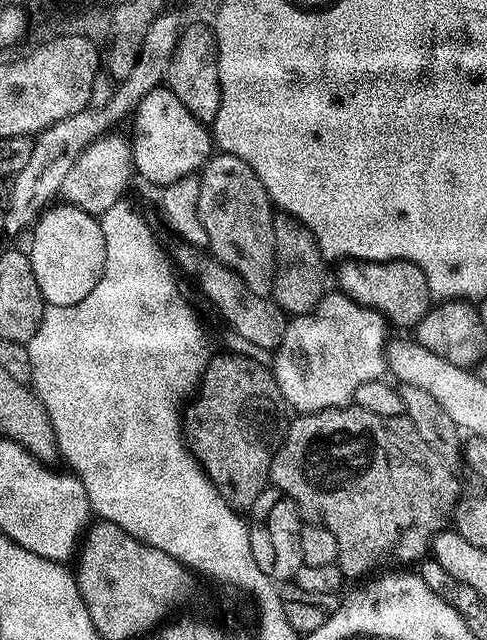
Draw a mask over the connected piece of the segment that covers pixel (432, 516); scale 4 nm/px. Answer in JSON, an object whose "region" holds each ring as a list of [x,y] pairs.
{"region":[[[349,403],[340,409],[321,409],[319,413],[304,413],[295,416],[293,419],[295,421],[287,429],[285,426],[284,436],[281,438],[278,450],[274,453],[272,467],[270,468],[270,480],[273,488],[280,490],[285,497],[291,497],[295,505],[307,518],[313,519],[319,525],[323,525],[337,539],[338,559],[336,564],[339,574],[343,578],[362,576],[362,578],[365,578],[367,575],[378,571],[373,571],[373,569],[378,569],[381,565],[390,565],[386,567],[406,567],[409,566],[406,565],[409,561],[421,562],[427,556],[435,535],[447,528],[449,521],[446,520],[449,517],[451,520],[459,497],[458,487],[453,479],[446,473],[438,474],[434,470],[433,463],[426,458],[428,456],[426,444],[424,439],[420,439],[420,431],[416,431],[416,427],[410,422],[410,418],[405,415],[400,417],[375,415],[373,411],[364,411],[358,405]]]}

